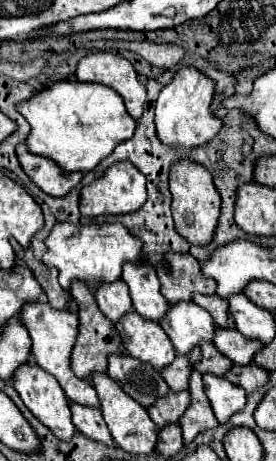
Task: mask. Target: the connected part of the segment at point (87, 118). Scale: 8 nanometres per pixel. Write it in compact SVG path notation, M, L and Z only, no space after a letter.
M59 80L35 92L33 98L19 102L17 110L31 126L25 140L29 152L51 158L65 172L91 172L97 162L109 156L117 144L129 140L135 130L135 120L129 118L119 94L101 84Z

